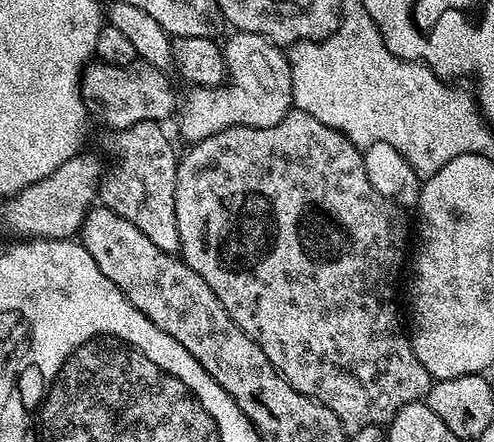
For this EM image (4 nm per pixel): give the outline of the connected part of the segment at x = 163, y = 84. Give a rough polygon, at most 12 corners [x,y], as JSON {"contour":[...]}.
{"contour":[[143,61],[91,68],[112,129],[173,118],[176,91]]}

